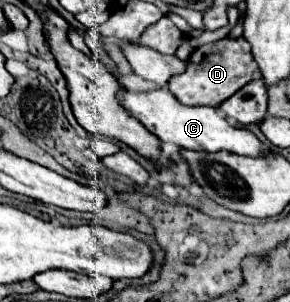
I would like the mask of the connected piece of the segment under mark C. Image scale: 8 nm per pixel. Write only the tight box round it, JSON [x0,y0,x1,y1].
[122,89,268,157]

